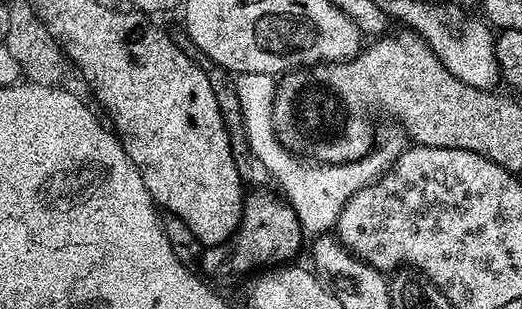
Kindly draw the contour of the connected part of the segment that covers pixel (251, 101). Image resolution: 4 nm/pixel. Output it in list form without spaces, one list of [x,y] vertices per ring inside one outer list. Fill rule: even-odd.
[[[244,72],[233,77],[236,86],[236,95],[240,98],[240,110],[244,114],[244,130],[248,134],[248,142],[266,167],[267,173],[282,187],[285,199],[291,209],[298,216],[298,221],[305,235],[317,238],[329,233],[337,225],[340,210],[364,186],[374,183],[386,170],[382,165],[384,154],[380,154],[375,147],[370,155],[362,156],[350,163],[325,164],[309,162],[305,164],[294,156],[286,153],[286,148],[281,144],[279,133],[274,127],[274,98],[276,95],[275,77],[268,74],[252,74]]]

